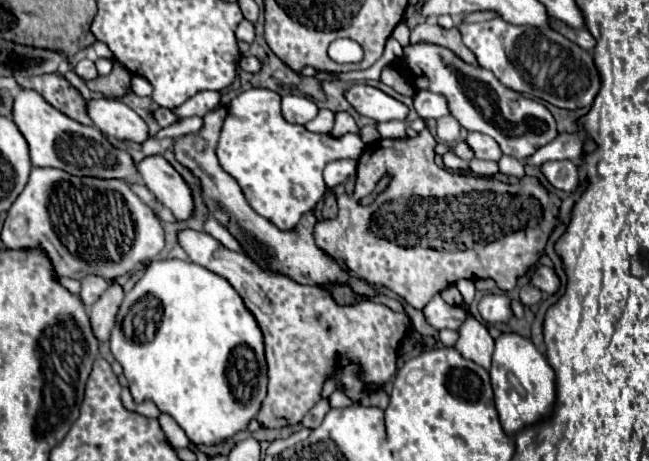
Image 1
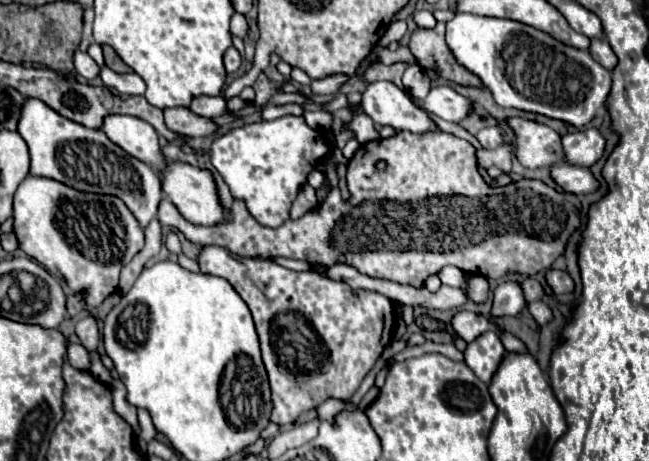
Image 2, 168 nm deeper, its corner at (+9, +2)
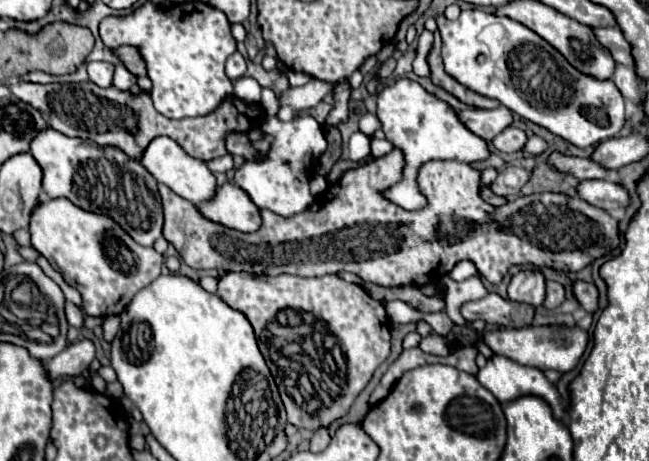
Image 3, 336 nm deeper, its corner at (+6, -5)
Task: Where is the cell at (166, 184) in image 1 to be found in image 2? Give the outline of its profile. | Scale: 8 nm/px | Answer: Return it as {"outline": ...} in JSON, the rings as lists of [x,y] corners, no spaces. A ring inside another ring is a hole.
{"outline":[[[170,162],[158,174],[160,174],[160,184],[162,184],[164,196],[178,208],[178,212],[188,222],[202,224],[202,226],[210,226],[210,224],[222,222],[226,218],[228,212],[218,204],[218,196],[216,196],[216,188],[214,188],[214,182],[212,182],[210,172],[200,170],[200,168],[194,168],[190,164]]]}

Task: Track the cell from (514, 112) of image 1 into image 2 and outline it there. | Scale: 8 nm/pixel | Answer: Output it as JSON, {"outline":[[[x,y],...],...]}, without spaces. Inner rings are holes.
{"outline":[[[512,116],[504,120],[512,130],[512,140],[506,140],[516,158],[526,168],[544,168],[552,164],[562,164],[562,148],[558,144],[560,136],[546,124]]]}

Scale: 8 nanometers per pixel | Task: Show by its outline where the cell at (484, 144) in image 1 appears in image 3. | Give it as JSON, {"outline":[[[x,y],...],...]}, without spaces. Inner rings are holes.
{"outline":[[[507,127],[505,131],[501,131],[501,135],[497,135],[497,139],[493,139],[495,149],[499,149],[503,153],[517,153],[525,147],[525,143],[527,143],[525,131],[517,129],[517,127]]]}

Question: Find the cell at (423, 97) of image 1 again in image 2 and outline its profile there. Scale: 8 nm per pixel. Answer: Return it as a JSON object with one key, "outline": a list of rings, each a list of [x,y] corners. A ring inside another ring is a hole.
{"outline":[[[432,86],[428,96],[422,100],[422,108],[428,114],[434,114],[438,118],[450,120],[450,122],[460,122],[464,116],[474,114],[474,104],[460,96],[456,90],[448,86]]]}

